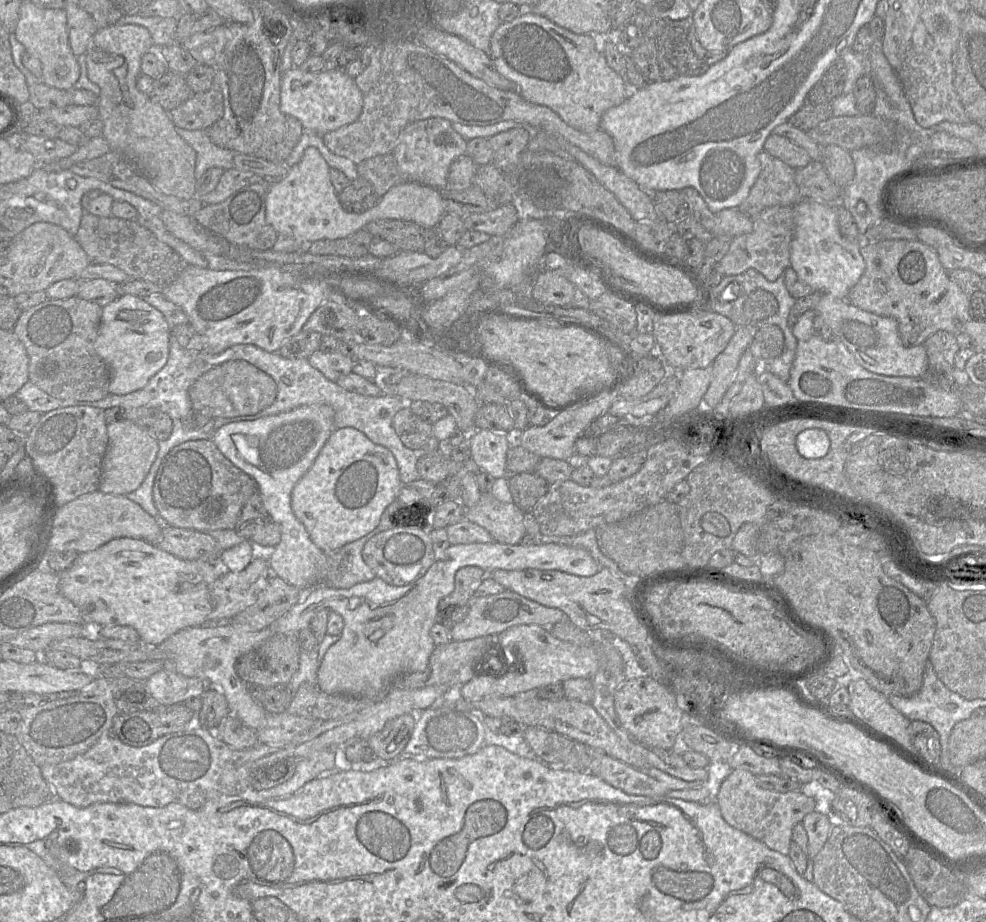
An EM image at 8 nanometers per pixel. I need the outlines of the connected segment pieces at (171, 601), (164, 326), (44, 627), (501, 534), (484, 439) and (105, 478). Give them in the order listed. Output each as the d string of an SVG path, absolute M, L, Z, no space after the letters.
M124 537L113 539L90 552L80 553L70 568L59 573L59 587L61 593L80 609L84 623L95 622L100 624L100 626L131 626L139 633L141 640L148 644L158 645L180 630L203 626L210 623L210 613L213 609L213 587L216 580L224 572L226 572L226 570L220 564L211 564L209 562L198 560L185 560L162 550L145 540Z
M122 295L103 307L94 349L109 368L110 394L125 395L144 388L165 366L170 336L171 328L164 315L143 298Z
M45 623L30 628L10 639L9 643L43 653L56 640L83 636L83 624Z
M483 493L475 506L465 510L465 518L485 528L494 541L511 545L520 544L526 533L524 514L514 503L500 502L489 493Z
M486 429L472 431L468 436L472 461L495 479L507 477L507 452L515 438Z
M124 420L107 425L108 448L102 461L98 491L127 495L135 491L146 478L159 449L159 441L135 423Z

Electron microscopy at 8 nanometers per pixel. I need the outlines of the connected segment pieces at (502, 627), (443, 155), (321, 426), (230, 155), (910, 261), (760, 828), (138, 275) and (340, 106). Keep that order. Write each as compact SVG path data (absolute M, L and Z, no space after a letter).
M510 590L491 596L473 597L467 605L469 609L464 620L451 626L452 641L461 642L484 636L496 636L517 625L550 627L566 619L561 610L541 605Z
M429 118L412 122L400 134L393 150L397 166L404 179L417 182L441 192L446 190L451 164L460 156L466 155L467 141L443 118Z
M305 405L255 420L226 424L212 438L227 459L255 480L264 508L280 526L281 540L269 551L271 573L302 592L325 580L328 555L313 543L305 526L296 517L291 504L292 491L335 430L333 419L334 410L330 406Z
M176 127L177 134L196 152L195 179L198 180L208 169L219 167L223 170L234 168L235 153L215 145L205 130L186 130Z
M918 239L862 240L860 251L865 270L847 300L862 310L894 318L906 347L921 345L940 330L953 335L964 332L964 325L970 320L968 299L949 278L934 248Z
M737 769L722 782L715 801L722 817L730 826L782 855L789 854L793 827L801 823L807 814L817 810L817 802L813 796L807 796L801 791L779 793L763 789L757 784L755 775Z
M85 212L74 237L87 254L90 264L110 264L135 280L151 282L161 287L172 283L184 266L181 257L172 248L160 242L136 219L98 217Z
M295 66L283 74L280 110L297 118L307 132L324 135L351 124L359 118L362 107L362 94L354 78L341 69L312 73Z

